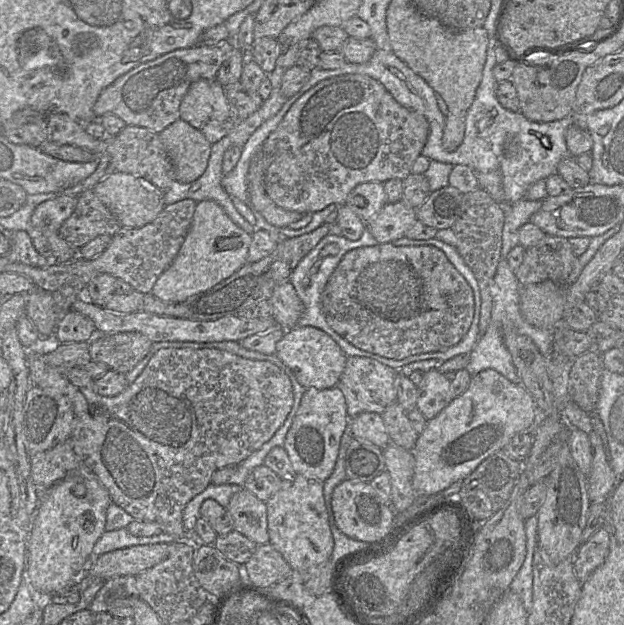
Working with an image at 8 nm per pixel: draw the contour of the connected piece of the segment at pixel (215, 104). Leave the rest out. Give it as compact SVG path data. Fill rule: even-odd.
M200 79L189 87L180 105L180 119L196 129L209 121L229 120L229 104L222 85Z

